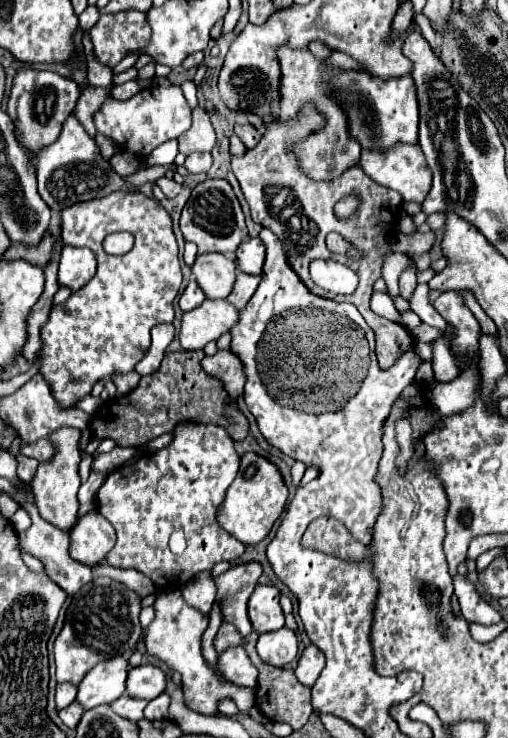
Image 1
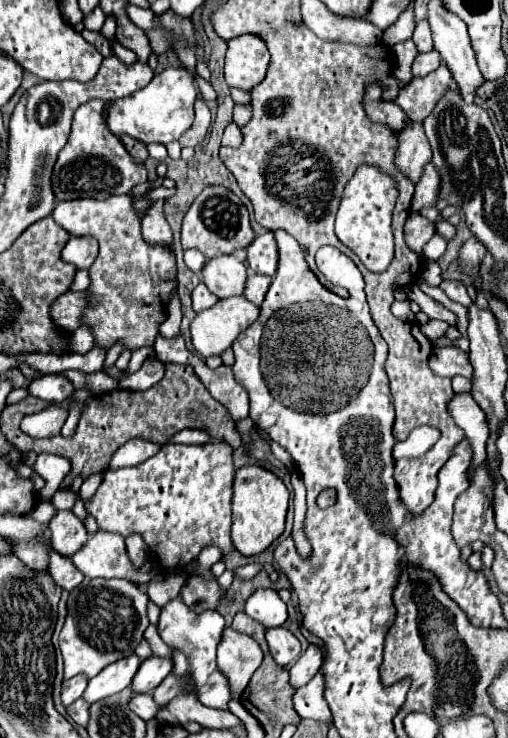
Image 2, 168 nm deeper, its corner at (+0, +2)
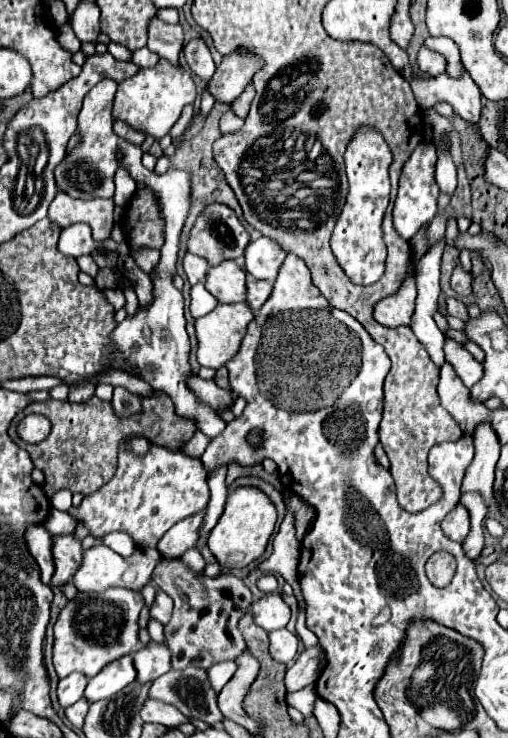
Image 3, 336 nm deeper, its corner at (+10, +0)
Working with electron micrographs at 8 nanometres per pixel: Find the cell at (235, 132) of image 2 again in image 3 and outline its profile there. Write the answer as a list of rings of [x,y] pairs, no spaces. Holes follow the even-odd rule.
[[[227,110],[225,116],[221,118],[221,132],[223,132],[223,134],[227,134],[227,132],[235,132],[235,130],[239,130],[243,124],[245,124],[243,118],[235,116],[233,110]]]

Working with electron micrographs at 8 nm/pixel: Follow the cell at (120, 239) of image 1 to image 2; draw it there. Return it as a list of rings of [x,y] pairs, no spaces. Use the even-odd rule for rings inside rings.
[[[157,200],[149,208],[149,212],[145,214],[145,218],[141,222],[141,226],[143,226],[141,233],[142,237],[145,238],[145,242],[149,242],[149,244],[163,244],[163,246],[171,248],[171,240],[173,240],[171,228],[169,228],[169,224],[167,224],[167,220],[163,216],[163,210],[161,210],[164,202],[165,200]]]

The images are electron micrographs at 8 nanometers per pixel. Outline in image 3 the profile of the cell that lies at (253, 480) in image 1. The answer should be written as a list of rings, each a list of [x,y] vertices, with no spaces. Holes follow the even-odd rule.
[[[237,488],[229,494],[225,512],[217,526],[211,530],[207,538],[207,546],[221,564],[221,570],[233,570],[233,568],[245,568],[253,560],[257,560],[269,542],[269,536],[273,534],[277,520],[275,506],[271,500],[257,488]]]

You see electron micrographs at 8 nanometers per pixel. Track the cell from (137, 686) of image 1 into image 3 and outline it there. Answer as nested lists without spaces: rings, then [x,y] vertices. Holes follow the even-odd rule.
[[[149,642],[141,646],[135,654],[135,668],[137,668],[137,680],[139,682],[153,682],[165,672],[171,670],[171,652],[165,644]]]

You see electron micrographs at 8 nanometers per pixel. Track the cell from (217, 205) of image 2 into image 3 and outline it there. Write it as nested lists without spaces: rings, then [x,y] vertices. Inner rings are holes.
[[[211,204],[191,230],[189,252],[203,256],[211,266],[217,266],[223,260],[243,256],[247,240],[249,234],[237,220],[235,212],[225,204]]]

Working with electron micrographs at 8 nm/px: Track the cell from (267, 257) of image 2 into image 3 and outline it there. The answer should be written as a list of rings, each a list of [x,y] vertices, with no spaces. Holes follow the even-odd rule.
[[[259,238],[249,242],[245,250],[245,270],[253,274],[257,280],[275,280],[279,268],[285,260],[285,252],[281,246],[269,238]]]

